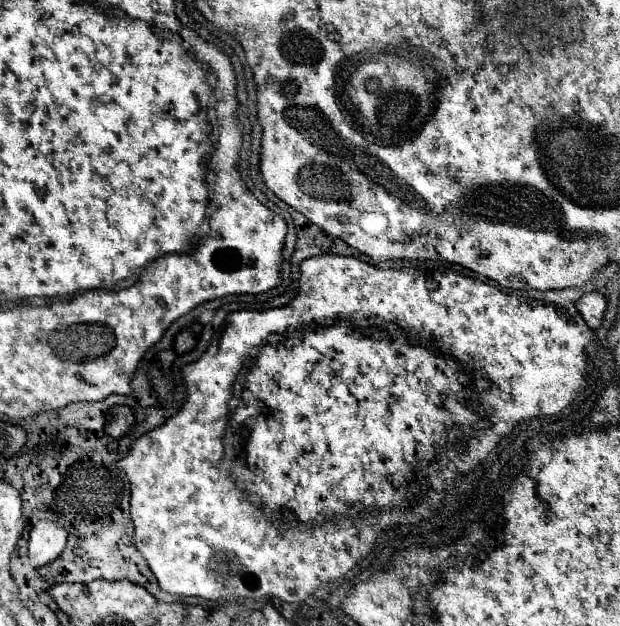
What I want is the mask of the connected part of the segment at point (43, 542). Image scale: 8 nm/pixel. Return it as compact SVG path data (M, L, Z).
M40 520L32 526L30 540L28 540L28 554L32 566L38 568L50 564L60 556L64 546L66 546L66 532L58 524Z

